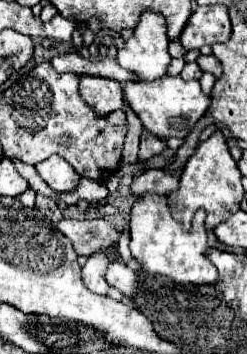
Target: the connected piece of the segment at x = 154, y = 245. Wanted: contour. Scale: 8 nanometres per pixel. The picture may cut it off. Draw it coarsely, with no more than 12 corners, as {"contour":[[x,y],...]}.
{"contour":[[167,197],[131,209],[131,253],[149,275],[213,285],[205,213],[191,229]]}

